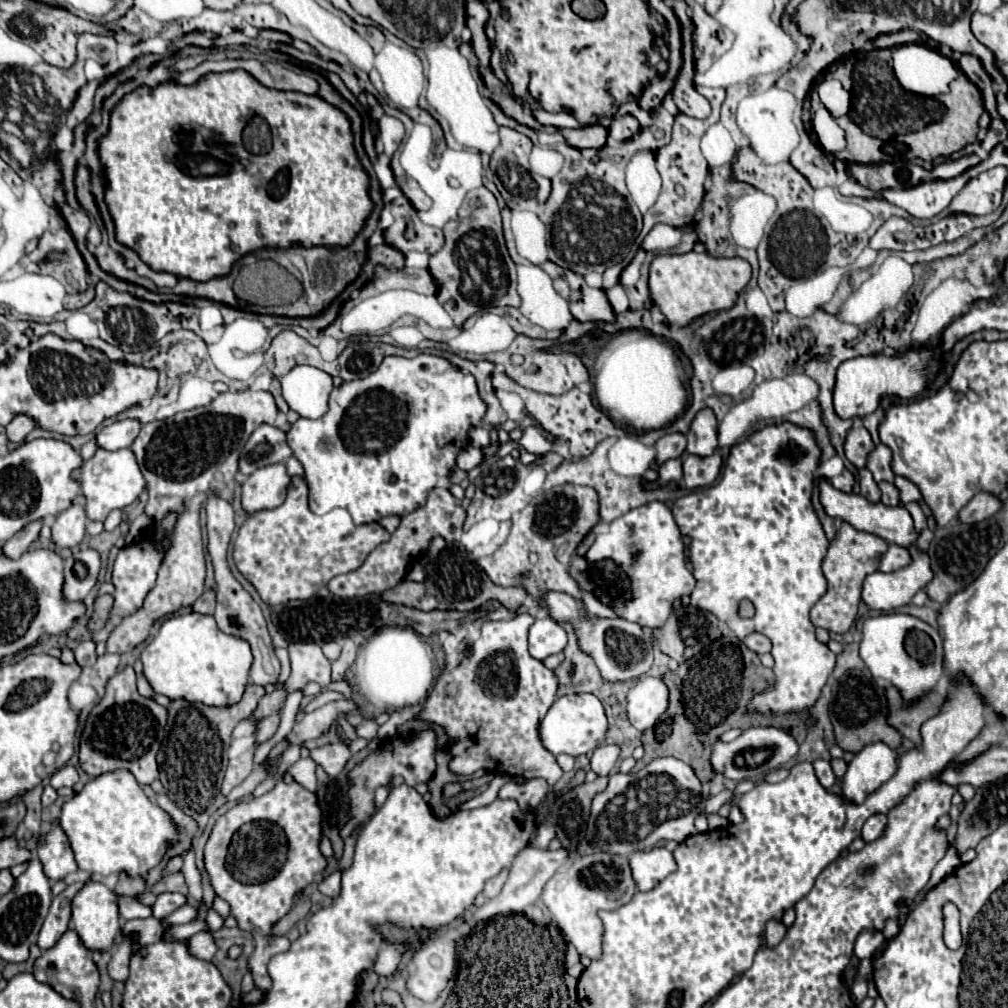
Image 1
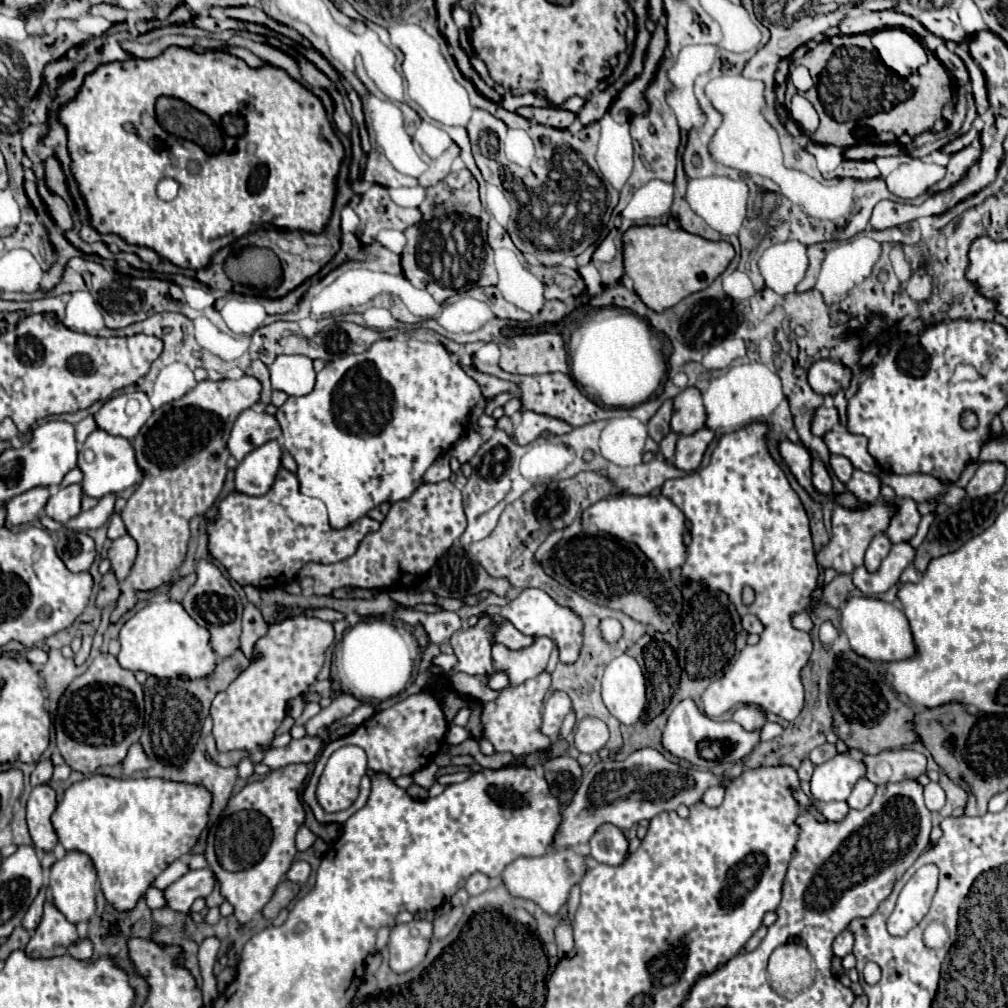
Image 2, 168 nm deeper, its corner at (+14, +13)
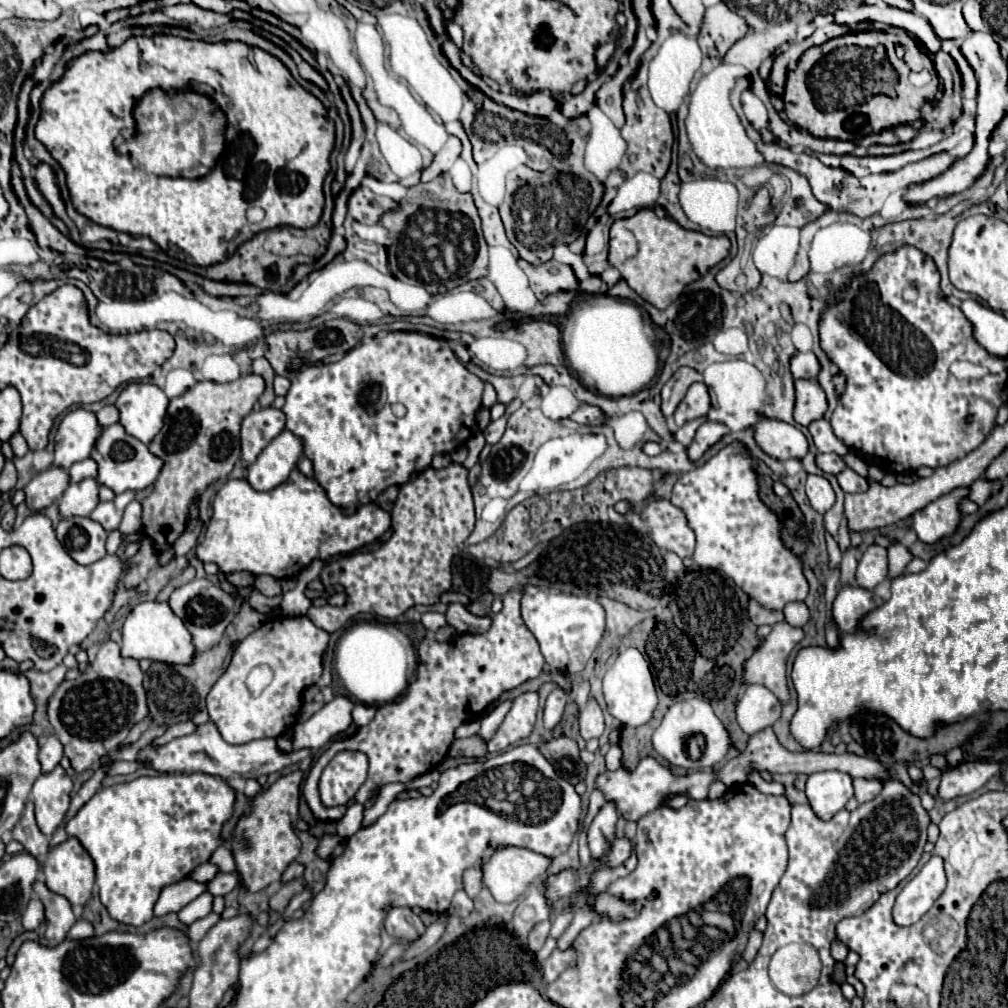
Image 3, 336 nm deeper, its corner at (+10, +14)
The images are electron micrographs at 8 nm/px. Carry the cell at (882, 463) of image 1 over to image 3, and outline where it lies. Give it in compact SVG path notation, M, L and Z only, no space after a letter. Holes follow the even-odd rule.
M816 419L808 425L808 431L812 435L812 441L816 445L818 453L838 453L844 455L850 449L844 449L844 445L840 445L840 439L832 433L832 427L828 425L826 419Z

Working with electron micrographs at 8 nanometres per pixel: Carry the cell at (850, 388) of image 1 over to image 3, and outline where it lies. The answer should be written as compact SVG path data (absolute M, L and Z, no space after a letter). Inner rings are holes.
M806 351L806 353L796 353L792 355L790 359L790 373L794 379L810 379L810 381L816 381L816 375L820 371L820 365L814 357L812 351Z

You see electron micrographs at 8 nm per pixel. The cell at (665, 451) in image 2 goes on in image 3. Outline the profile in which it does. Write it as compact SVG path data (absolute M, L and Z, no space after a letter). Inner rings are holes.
M702 417L702 419L692 419L692 421L686 421L676 433L674 433L674 439L678 441L678 443L682 443L682 445L690 445L692 443L692 439L694 439L694 433L696 433L696 429L702 425L706 421L706 417Z

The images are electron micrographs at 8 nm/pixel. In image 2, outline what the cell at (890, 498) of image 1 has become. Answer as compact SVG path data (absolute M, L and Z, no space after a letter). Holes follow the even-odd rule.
M854 470L850 482L846 484L846 488L856 494L862 502L876 502L880 498L880 478L876 474L868 474L862 470Z

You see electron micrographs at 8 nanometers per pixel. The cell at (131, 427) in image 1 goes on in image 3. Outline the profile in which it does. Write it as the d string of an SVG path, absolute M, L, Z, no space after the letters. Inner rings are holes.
M130 383L120 393L116 407L126 433L148 445L164 425L168 397L152 383Z

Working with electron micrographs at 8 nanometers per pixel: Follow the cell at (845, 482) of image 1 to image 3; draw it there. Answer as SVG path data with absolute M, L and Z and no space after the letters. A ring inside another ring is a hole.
M808 475L806 495L808 495L808 501L810 501L812 509L816 509L818 513L826 513L836 501L834 489L828 483L828 479L818 477L818 475Z

